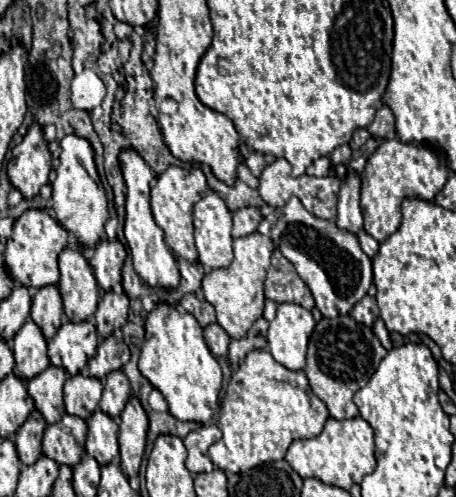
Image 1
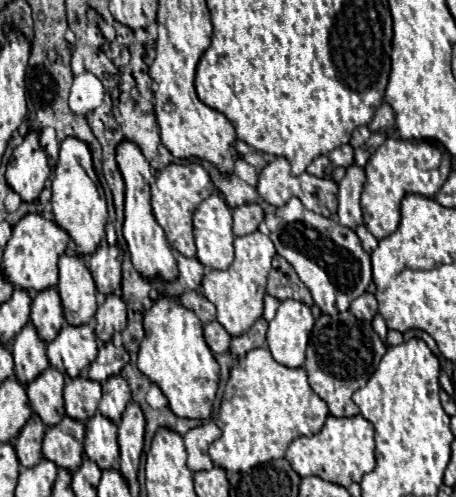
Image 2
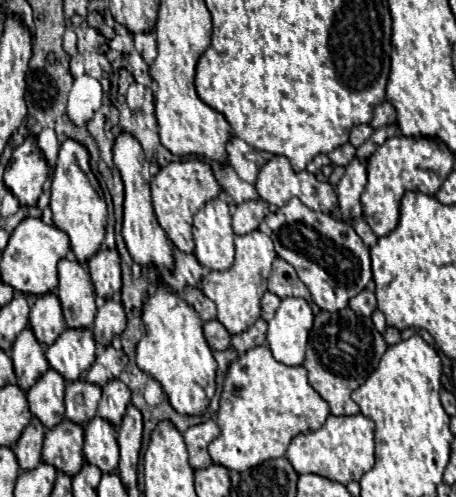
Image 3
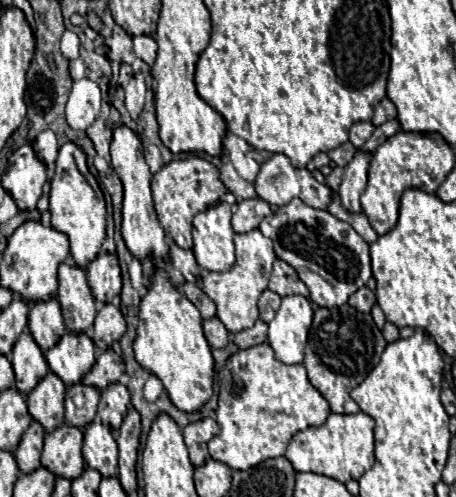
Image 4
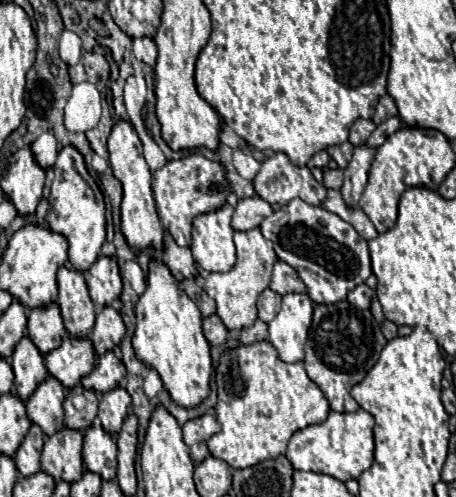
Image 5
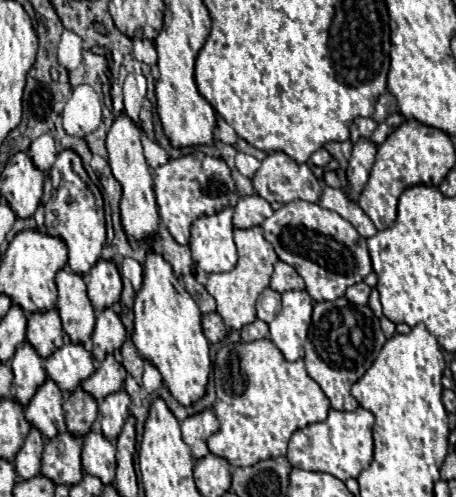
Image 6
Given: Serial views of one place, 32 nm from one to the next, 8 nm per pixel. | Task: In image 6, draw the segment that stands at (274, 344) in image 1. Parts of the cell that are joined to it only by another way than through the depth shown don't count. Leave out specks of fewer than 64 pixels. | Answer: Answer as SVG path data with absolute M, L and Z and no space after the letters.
M288 290L282 294L282 308L276 314L276 318L270 322L270 340L280 348L286 360L298 360L304 356L304 340L308 336L312 306L314 300L308 296L306 290Z

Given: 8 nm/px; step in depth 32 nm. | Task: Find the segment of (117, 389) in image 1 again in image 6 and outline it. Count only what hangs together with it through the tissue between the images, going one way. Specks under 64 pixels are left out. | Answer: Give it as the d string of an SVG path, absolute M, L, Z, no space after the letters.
M124 390L106 396L98 404L98 420L100 420L100 432L112 442L116 442L126 418L128 418L128 406L130 398Z

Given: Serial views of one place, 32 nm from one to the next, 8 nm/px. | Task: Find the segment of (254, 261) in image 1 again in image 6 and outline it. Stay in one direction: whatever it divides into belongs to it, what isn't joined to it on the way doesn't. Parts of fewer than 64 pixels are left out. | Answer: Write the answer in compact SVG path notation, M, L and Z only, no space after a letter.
M262 226L254 228L234 228L234 242L238 246L238 264L234 270L224 272L224 274L210 274L206 282L206 290L210 296L214 296L218 308L216 312L222 316L224 324L240 330L242 326L250 324L256 320L256 298L258 294L268 288L270 276L272 276L272 266L278 262L278 256L272 248L270 242L266 242Z

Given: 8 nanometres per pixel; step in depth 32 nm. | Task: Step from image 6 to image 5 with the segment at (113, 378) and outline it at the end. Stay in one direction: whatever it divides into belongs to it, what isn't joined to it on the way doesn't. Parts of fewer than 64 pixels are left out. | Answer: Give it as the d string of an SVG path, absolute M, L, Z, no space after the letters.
M106 352L104 356L98 358L98 364L92 370L92 374L82 380L82 386L92 388L96 394L104 394L116 388L116 384L120 384L124 376L126 376L126 368L122 360L118 360L114 352Z

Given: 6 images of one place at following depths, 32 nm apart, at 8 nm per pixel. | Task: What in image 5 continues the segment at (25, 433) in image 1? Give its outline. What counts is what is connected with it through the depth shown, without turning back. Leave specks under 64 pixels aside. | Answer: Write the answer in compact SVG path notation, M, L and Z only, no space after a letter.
M32 424L24 442L22 442L22 446L18 448L18 452L14 456L14 464L16 464L16 468L22 476L28 478L28 476L40 472L42 444L44 444L44 434L36 424Z

